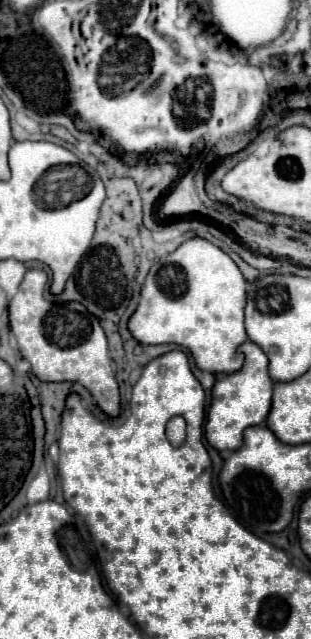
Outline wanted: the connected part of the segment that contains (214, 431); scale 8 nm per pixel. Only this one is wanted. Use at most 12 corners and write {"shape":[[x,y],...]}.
{"shape":[[251,340],[245,364],[215,382],[205,438],[237,450],[247,426],[265,424],[273,380]]}

